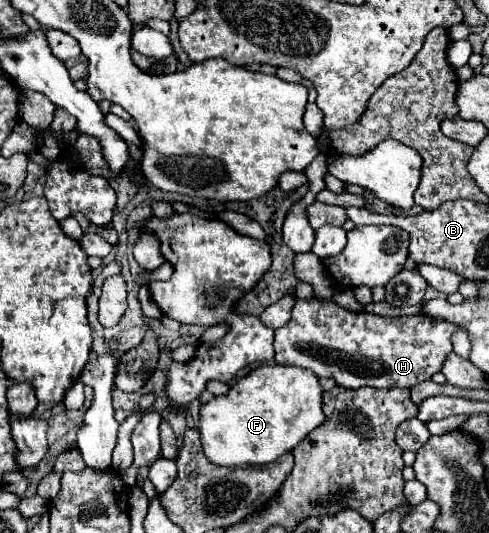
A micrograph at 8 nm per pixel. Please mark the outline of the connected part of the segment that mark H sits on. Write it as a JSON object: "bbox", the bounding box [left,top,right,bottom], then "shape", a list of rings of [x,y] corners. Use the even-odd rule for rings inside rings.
{"bbox":[275,299,463,389],"shape":[[[297,299],[293,311],[291,311],[291,319],[275,331],[275,361],[279,365],[295,365],[295,367],[305,367],[305,369],[311,369],[317,377],[331,377],[335,379],[341,387],[347,387],[347,389],[359,389],[359,387],[377,387],[377,389],[387,389],[387,387],[405,387],[405,389],[411,389],[415,387],[417,383],[421,381],[427,381],[431,379],[433,373],[441,371],[443,367],[443,361],[445,357],[451,353],[453,345],[451,345],[451,337],[455,331],[459,331],[463,327],[455,327],[455,323],[443,323],[443,319],[427,319],[427,315],[403,315],[403,317],[383,317],[383,315],[375,315],[375,313],[367,313],[367,311],[349,311],[341,305],[337,305],[335,301],[331,299]]]}

